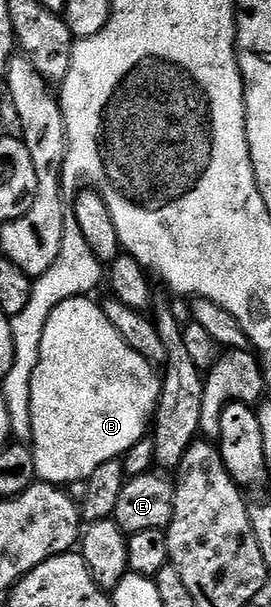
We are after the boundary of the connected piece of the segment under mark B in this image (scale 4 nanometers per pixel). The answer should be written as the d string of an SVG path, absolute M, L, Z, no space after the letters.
M92 297L62 301L42 333L42 349L34 377L30 381L30 417L36 479L41 483L69 485L88 480L98 465L124 456L134 441L149 434L156 402L160 396L161 376L157 368L143 359L110 325L103 306Z

